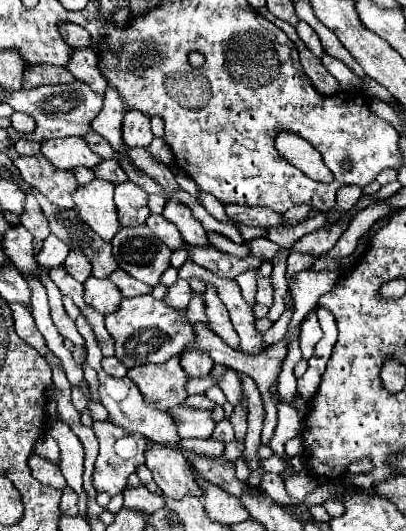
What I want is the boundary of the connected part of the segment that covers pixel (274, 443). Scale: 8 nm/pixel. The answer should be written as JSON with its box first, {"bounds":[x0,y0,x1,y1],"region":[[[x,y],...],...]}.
{"bounds":[267,402,304,457],"region":[[[280,402],[277,408],[278,424],[274,436],[267,445],[273,449],[275,455],[285,457],[285,443],[301,434],[304,417],[284,402]]]}

